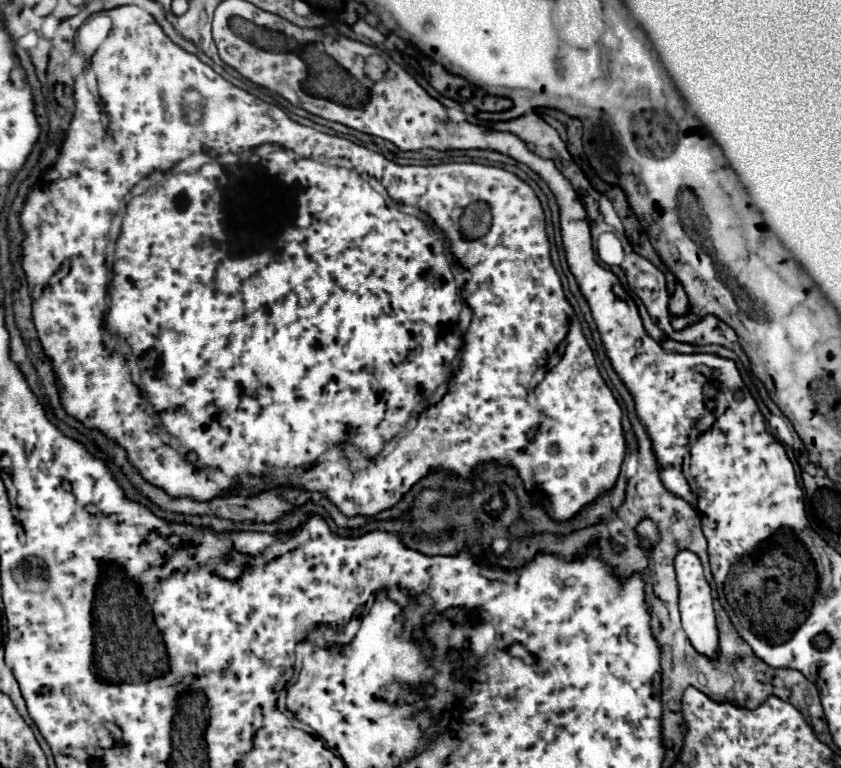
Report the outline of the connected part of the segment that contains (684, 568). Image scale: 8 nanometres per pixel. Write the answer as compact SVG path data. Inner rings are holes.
M680 552L674 558L674 570L676 570L676 580L678 580L678 590L680 590L680 618L682 618L682 628L690 640L690 644L704 654L706 658L716 660L718 658L718 628L716 628L716 616L712 608L712 590L708 580L704 578L704 570L700 564L700 558L694 552Z

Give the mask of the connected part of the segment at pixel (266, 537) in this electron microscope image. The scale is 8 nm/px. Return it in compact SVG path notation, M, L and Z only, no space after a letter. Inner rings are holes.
M242 531L236 535L235 547L242 554L256 555L268 548L272 539L268 533Z

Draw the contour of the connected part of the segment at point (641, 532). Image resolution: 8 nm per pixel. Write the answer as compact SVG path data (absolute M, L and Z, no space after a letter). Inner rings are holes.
M642 518L638 522L638 526L634 528L634 532L636 532L638 542L640 542L640 546L644 550L652 550L652 546L660 540L660 530L658 530L658 526L650 518Z

